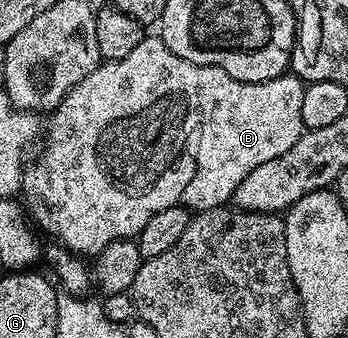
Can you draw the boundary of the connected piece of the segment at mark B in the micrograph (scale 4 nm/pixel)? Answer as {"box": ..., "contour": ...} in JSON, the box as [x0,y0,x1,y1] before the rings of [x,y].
{"box":[21,37,306,257],"contour":[[[143,37],[140,45],[128,53],[128,57],[111,59],[99,63],[98,67],[84,81],[80,81],[69,91],[57,107],[53,108],[48,122],[44,127],[44,143],[46,139],[46,148],[42,151],[42,156],[38,160],[27,166],[22,173],[21,198],[24,200],[24,206],[28,212],[29,218],[43,232],[47,231],[51,235],[51,240],[57,241],[61,246],[73,251],[76,255],[83,257],[96,257],[112,241],[121,239],[134,239],[148,225],[151,217],[156,217],[156,213],[161,213],[163,209],[172,209],[173,207],[185,207],[191,212],[207,211],[213,207],[220,207],[229,204],[236,193],[236,185],[252,173],[259,165],[264,165],[264,161],[273,161],[276,157],[288,153],[296,141],[300,141],[303,133],[302,117],[300,109],[303,108],[304,89],[306,83],[299,79],[293,73],[287,73],[269,79],[263,83],[249,83],[240,81],[219,67],[209,67],[208,65],[196,65],[192,61],[184,61],[184,57],[176,57],[168,45],[164,45],[161,37]]]}

